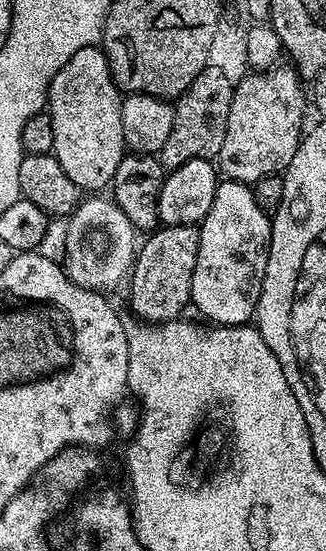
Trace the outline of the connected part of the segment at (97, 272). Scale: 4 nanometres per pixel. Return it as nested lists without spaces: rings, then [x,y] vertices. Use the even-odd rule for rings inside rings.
[[[89,196],[86,202],[85,199],[78,201],[77,209],[68,215],[63,269],[70,280],[83,288],[110,292],[120,282],[122,285],[132,271],[133,259],[139,249],[139,234],[112,197],[99,197],[103,196]]]

